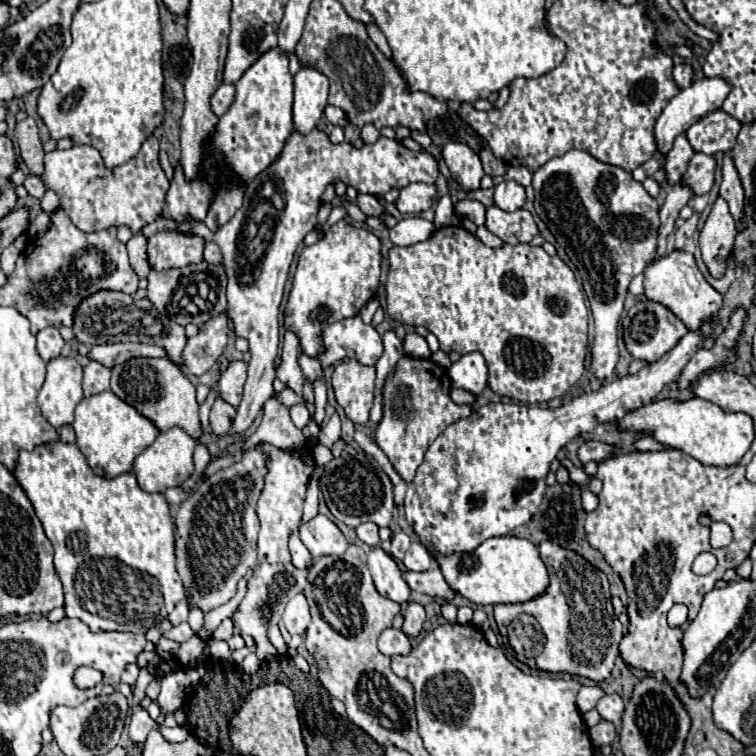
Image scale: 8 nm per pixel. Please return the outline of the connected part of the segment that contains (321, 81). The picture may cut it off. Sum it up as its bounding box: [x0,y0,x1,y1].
[294,66,328,134]

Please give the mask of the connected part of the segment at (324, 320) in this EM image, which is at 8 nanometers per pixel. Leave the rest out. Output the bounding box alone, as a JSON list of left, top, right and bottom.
[284,220,380,356]

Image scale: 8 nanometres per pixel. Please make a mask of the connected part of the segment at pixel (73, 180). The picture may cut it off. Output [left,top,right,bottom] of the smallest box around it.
[42,136,168,234]

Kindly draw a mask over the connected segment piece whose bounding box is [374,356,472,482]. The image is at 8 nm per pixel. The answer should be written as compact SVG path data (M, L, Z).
M402 356L382 390L384 416L374 430L374 440L388 456L404 482L412 482L428 446L454 422L472 414L470 406L458 406L450 398L450 376L432 360Z

